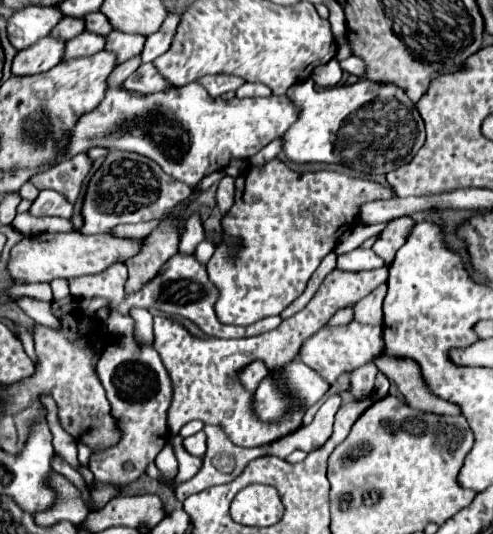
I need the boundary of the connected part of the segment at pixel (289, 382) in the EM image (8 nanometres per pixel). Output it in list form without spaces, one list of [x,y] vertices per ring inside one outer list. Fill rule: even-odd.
[[[301,360],[291,362],[289,366],[283,368],[281,376],[267,376],[259,388],[255,390],[255,410],[259,414],[261,420],[269,420],[275,422],[279,420],[291,406],[303,406],[309,408],[311,404],[315,404],[325,392],[329,390],[329,384],[309,366],[305,366]]]

